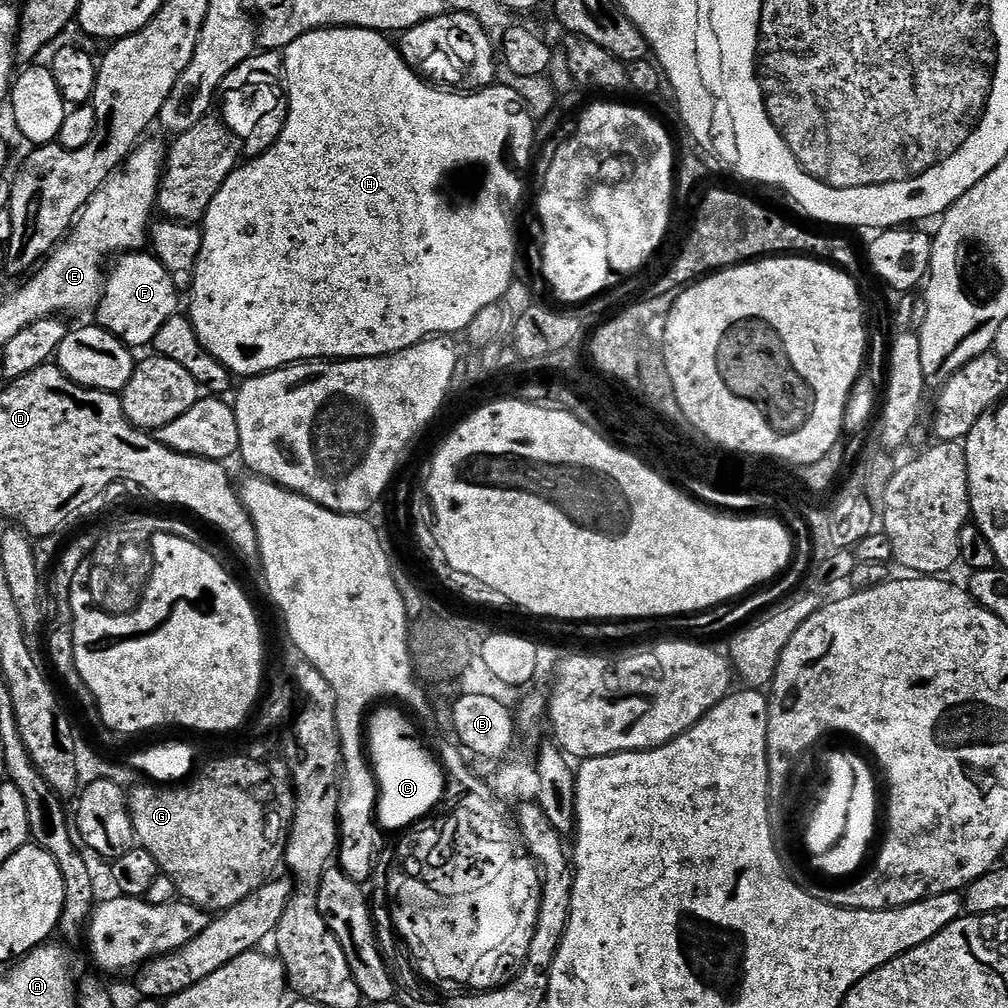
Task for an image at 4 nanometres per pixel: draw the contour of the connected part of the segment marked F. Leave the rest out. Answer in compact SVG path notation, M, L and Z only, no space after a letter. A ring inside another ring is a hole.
M147 251L129 252L121 255L116 262L113 268L111 265L107 269L104 292L94 309L95 323L117 336L129 348L147 349L158 330L162 330L162 326L177 315L181 293L174 286L174 278L166 274L166 266L162 266L162 262Z

